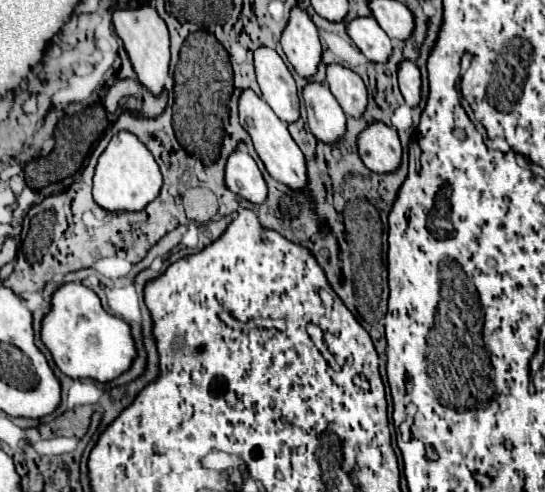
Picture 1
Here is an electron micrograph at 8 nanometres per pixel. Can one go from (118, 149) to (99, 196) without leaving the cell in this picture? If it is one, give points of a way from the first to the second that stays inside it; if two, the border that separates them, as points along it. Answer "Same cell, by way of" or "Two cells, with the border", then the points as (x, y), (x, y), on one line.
Same cell, by way of (116, 173)

